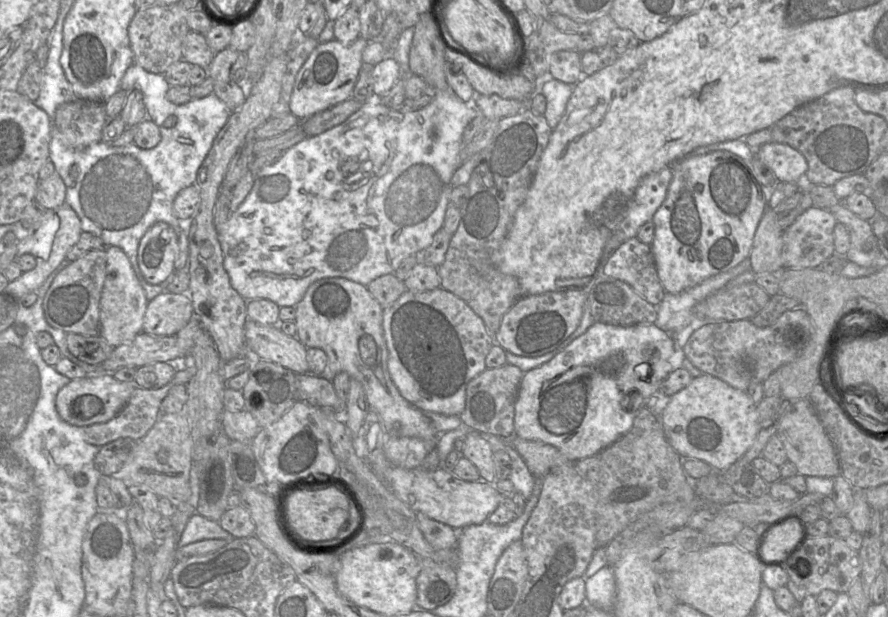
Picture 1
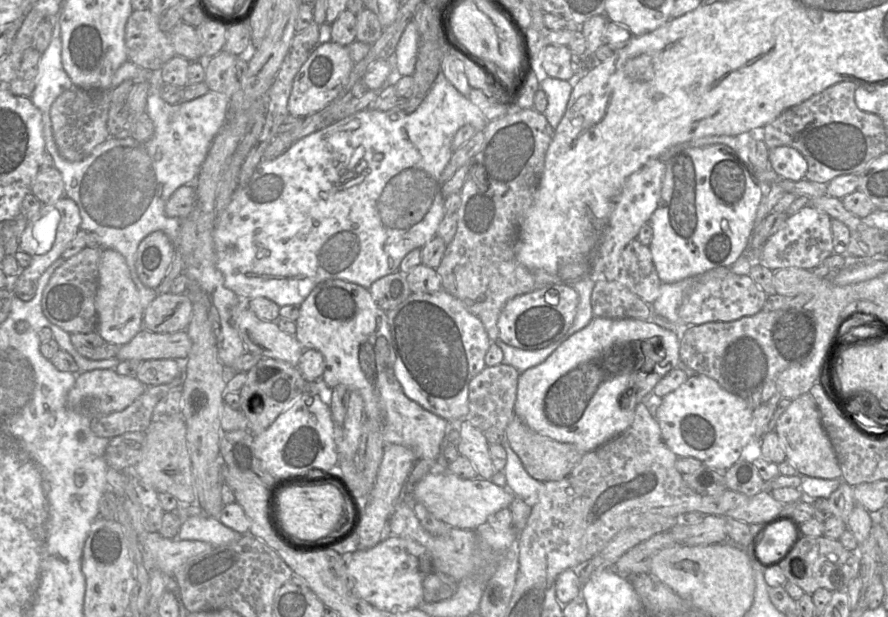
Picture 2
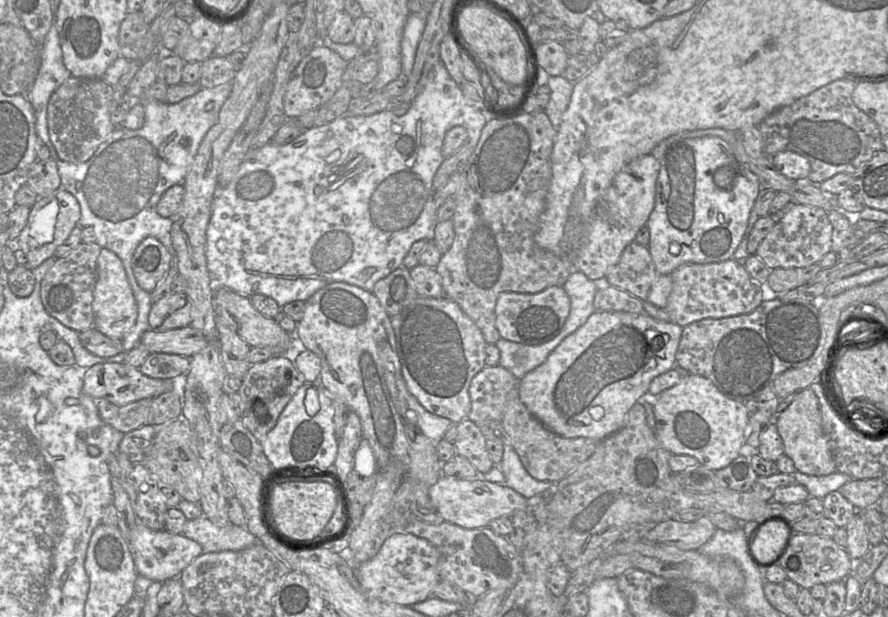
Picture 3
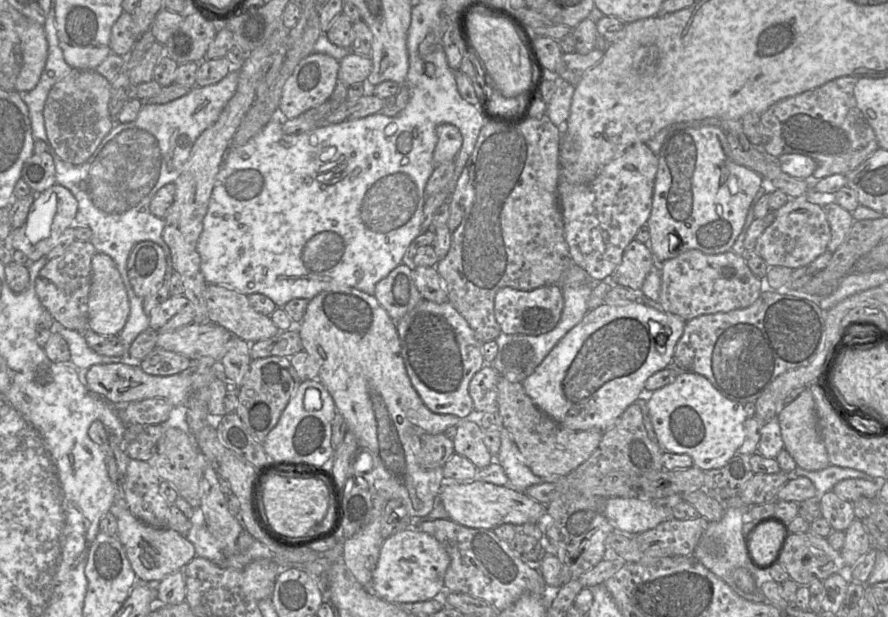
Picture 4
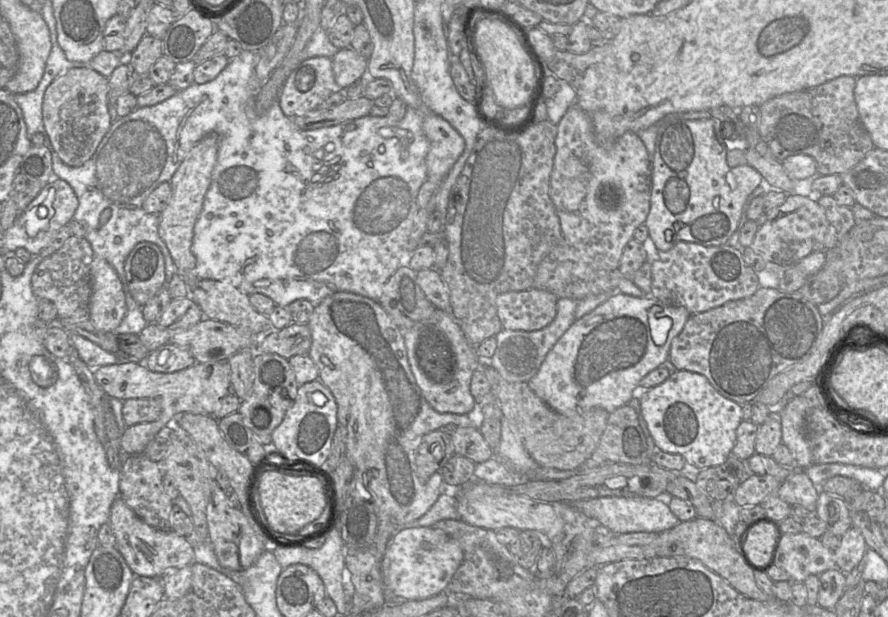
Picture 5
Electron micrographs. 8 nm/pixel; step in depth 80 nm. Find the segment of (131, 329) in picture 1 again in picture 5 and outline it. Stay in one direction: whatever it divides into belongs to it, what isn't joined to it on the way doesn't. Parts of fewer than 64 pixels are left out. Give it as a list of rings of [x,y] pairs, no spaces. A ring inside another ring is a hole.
[[[94,256],[91,263],[90,321],[98,330],[113,332],[122,322],[126,312],[125,294],[117,272],[105,259]]]

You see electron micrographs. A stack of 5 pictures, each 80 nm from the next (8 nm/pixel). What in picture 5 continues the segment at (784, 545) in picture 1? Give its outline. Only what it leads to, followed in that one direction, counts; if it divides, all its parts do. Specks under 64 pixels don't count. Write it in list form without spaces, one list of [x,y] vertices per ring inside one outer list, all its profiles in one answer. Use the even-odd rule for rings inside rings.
[[[760,522],[748,528],[743,548],[748,558],[757,565],[765,565],[770,558],[776,537],[776,528],[768,522]]]

